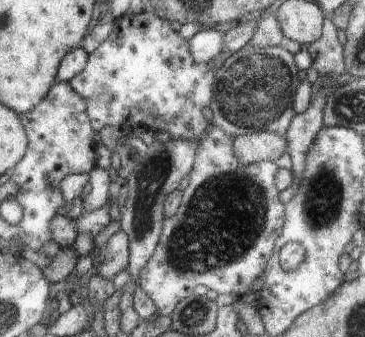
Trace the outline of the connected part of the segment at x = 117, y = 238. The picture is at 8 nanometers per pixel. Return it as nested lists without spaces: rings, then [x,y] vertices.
[[[123,230],[113,234],[102,253],[102,262],[97,266],[97,274],[112,280],[118,272],[128,268],[129,238]]]

